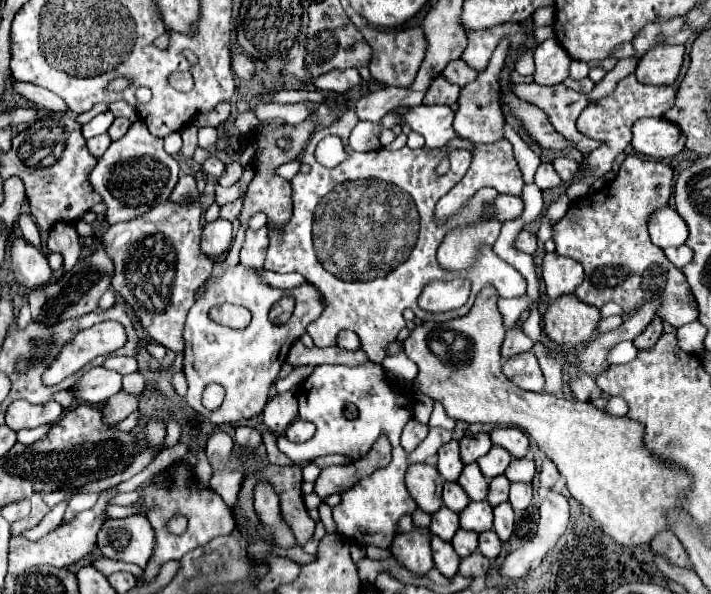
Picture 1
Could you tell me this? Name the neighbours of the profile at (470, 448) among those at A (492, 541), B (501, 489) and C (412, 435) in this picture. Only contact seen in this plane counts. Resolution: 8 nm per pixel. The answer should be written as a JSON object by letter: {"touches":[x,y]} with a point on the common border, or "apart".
{"A":"apart","B":"apart","C":"apart"}

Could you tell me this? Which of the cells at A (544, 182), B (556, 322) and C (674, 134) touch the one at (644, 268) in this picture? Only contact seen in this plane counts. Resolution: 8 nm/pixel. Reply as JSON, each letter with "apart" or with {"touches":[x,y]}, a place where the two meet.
{"A":"apart","B":{"touches":[585,303]},"C":{"touches":[648,157]}}

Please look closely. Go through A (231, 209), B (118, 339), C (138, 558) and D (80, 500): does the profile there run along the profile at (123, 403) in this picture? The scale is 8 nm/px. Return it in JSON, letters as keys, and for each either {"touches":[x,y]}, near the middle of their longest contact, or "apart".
{"A":"apart","B":"apart","C":"apart","D":"apart"}

